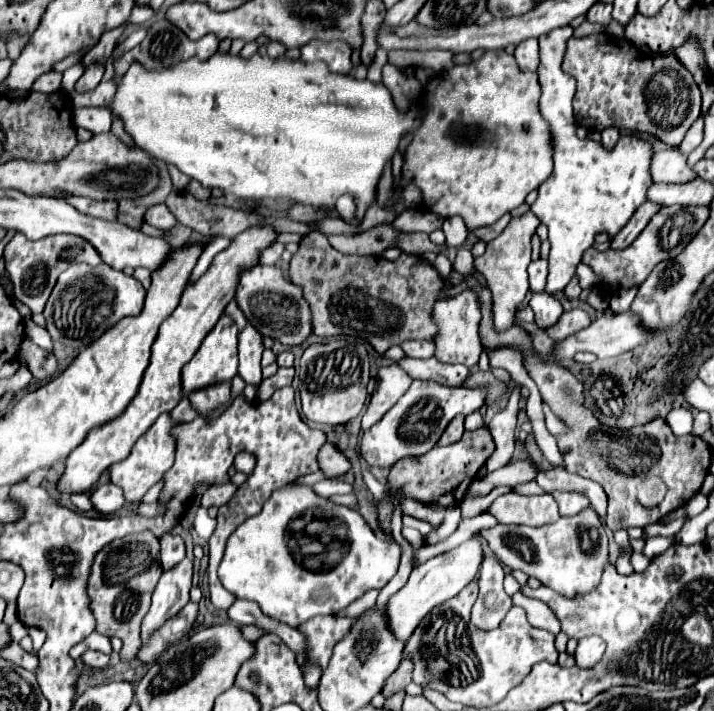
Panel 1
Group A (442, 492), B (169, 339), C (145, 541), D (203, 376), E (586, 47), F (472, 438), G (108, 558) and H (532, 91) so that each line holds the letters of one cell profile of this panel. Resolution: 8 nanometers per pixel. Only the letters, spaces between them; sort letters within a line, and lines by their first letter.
A F
B
C G
D
E
H

